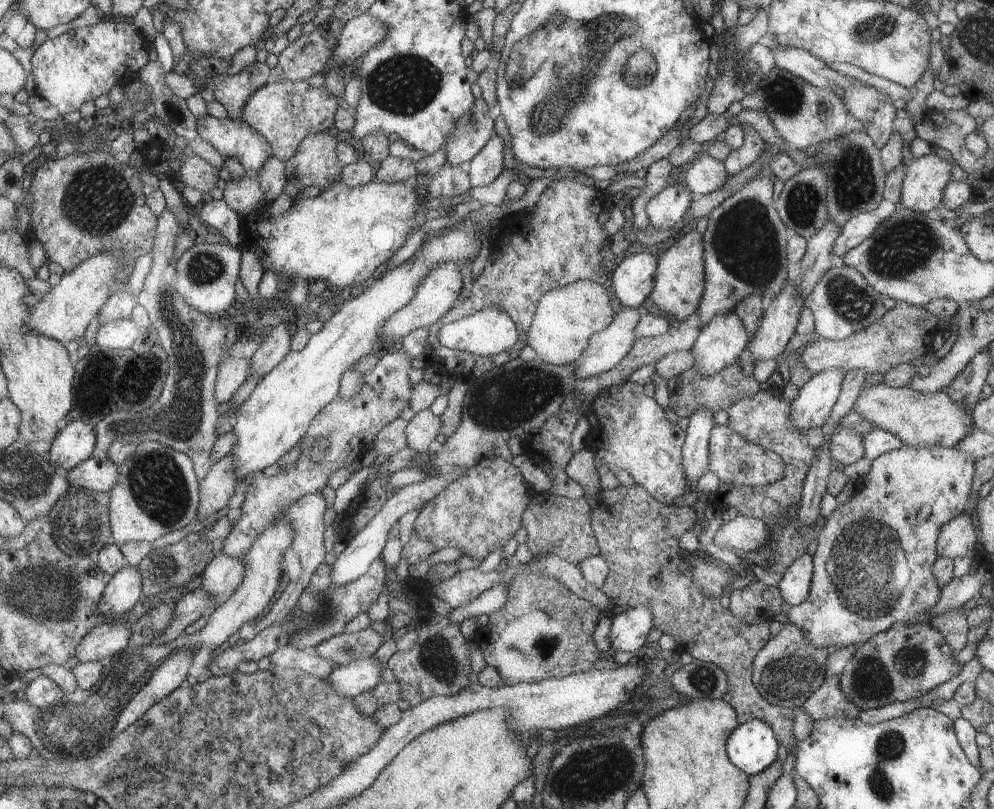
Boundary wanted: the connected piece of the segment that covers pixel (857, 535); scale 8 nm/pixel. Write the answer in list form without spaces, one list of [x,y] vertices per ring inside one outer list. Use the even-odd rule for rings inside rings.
[[[902,445],[899,449],[881,454],[872,461],[868,474],[859,478],[856,492],[851,500],[846,503],[840,503],[833,509],[826,510],[828,519],[819,532],[818,547],[813,555],[813,577],[808,598],[803,603],[791,607],[787,614],[788,620],[796,628],[801,629],[817,649],[829,649],[830,647],[837,649],[850,647],[851,645],[861,645],[868,639],[872,639],[874,635],[887,631],[894,623],[910,623],[922,615],[928,615],[936,606],[942,590],[942,586],[934,572],[934,564],[936,564],[938,559],[938,539],[940,539],[941,528],[949,520],[956,518],[960,513],[966,512],[966,506],[973,489],[975,460],[976,458],[961,453],[954,447],[927,447],[924,445],[913,447]]]

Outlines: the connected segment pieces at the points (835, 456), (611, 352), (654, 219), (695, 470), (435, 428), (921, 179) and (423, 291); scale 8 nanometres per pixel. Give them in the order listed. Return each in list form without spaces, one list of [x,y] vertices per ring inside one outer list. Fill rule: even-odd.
[[[842,429],[834,432],[829,440],[829,451],[834,464],[845,467],[865,456],[862,435]]]
[[[622,307],[613,323],[594,334],[586,352],[575,360],[575,377],[587,379],[614,368],[637,341],[635,328],[640,319],[638,308]]]
[[[678,182],[664,187],[646,203],[649,224],[658,230],[669,231],[676,228],[694,199],[695,195],[688,188],[680,188]]]
[[[698,409],[689,416],[684,444],[685,475],[695,491],[700,477],[709,471],[709,438],[714,425],[713,412],[708,409]]]
[[[430,409],[418,411],[407,426],[407,446],[425,457],[428,446],[441,433],[441,420]]]
[[[936,152],[924,155],[906,168],[901,186],[900,207],[927,213],[941,206],[952,165]]]
[[[451,261],[441,263],[436,269],[433,269],[433,272],[429,273],[419,285],[413,300],[386,321],[385,326],[381,329],[381,338],[390,335],[391,338],[397,340],[417,328],[439,325],[441,318],[458,301],[458,296],[463,288],[460,271],[458,265]]]

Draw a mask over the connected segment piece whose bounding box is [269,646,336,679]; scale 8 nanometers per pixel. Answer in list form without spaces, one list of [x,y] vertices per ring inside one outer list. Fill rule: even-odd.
[[[290,646],[275,650],[270,656],[272,665],[325,679],[336,665],[315,653],[314,648],[296,649]]]

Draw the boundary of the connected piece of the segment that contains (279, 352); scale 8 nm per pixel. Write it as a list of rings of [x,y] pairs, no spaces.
[[[290,324],[276,325],[252,355],[251,376],[269,373],[291,350]]]

